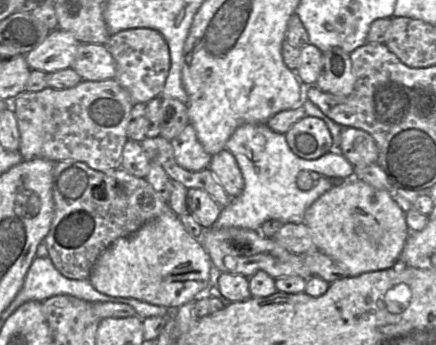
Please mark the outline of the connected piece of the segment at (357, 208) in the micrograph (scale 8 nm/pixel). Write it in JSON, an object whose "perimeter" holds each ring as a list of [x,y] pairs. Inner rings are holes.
{"perimeter":[[[353,177],[345,183],[334,185],[319,197],[306,210],[303,223],[309,228],[317,249],[340,265],[348,277],[354,277],[366,272],[392,268],[399,261],[409,235],[405,214],[389,191],[376,189]]]}

